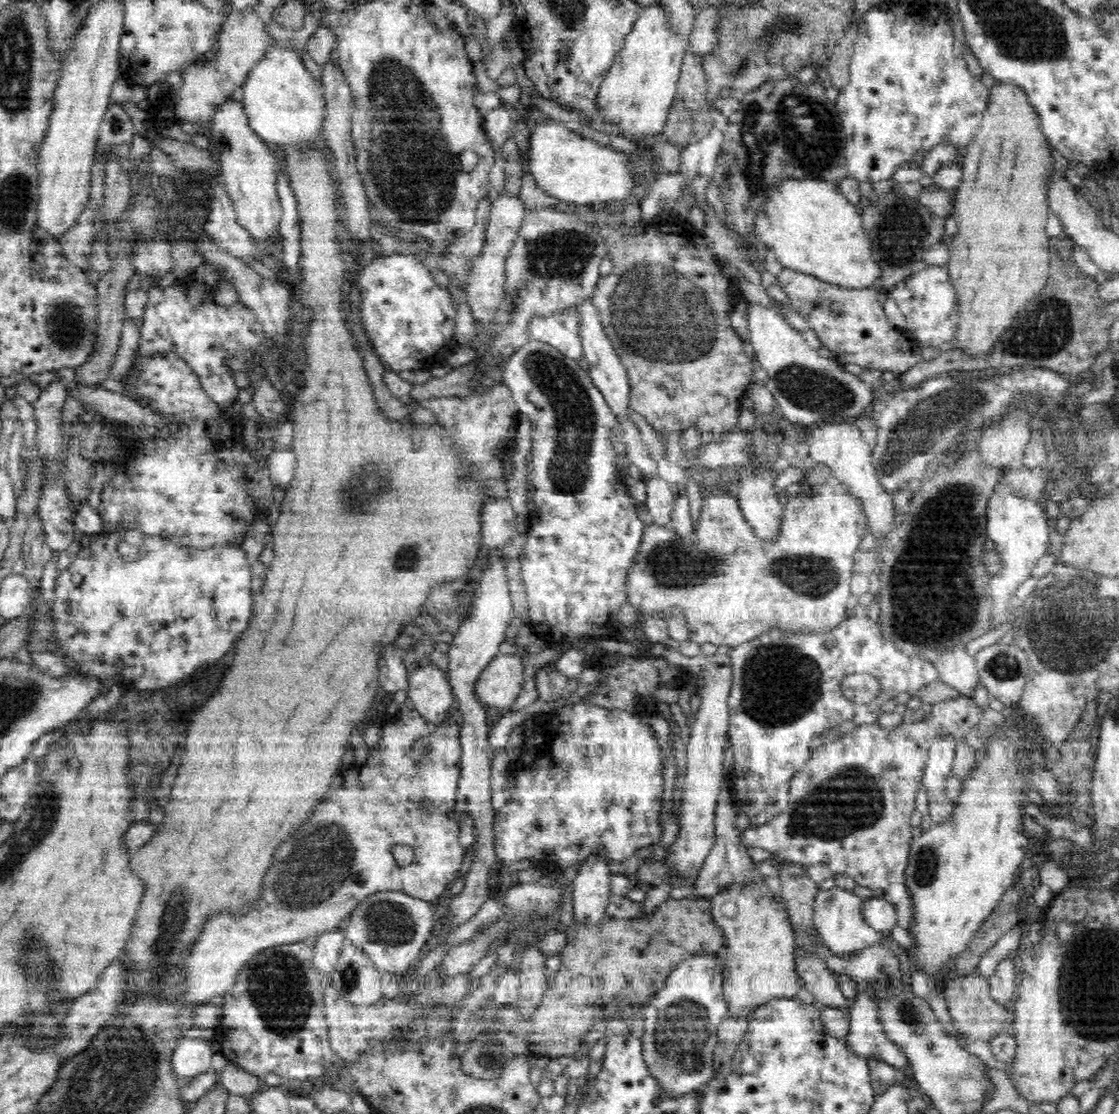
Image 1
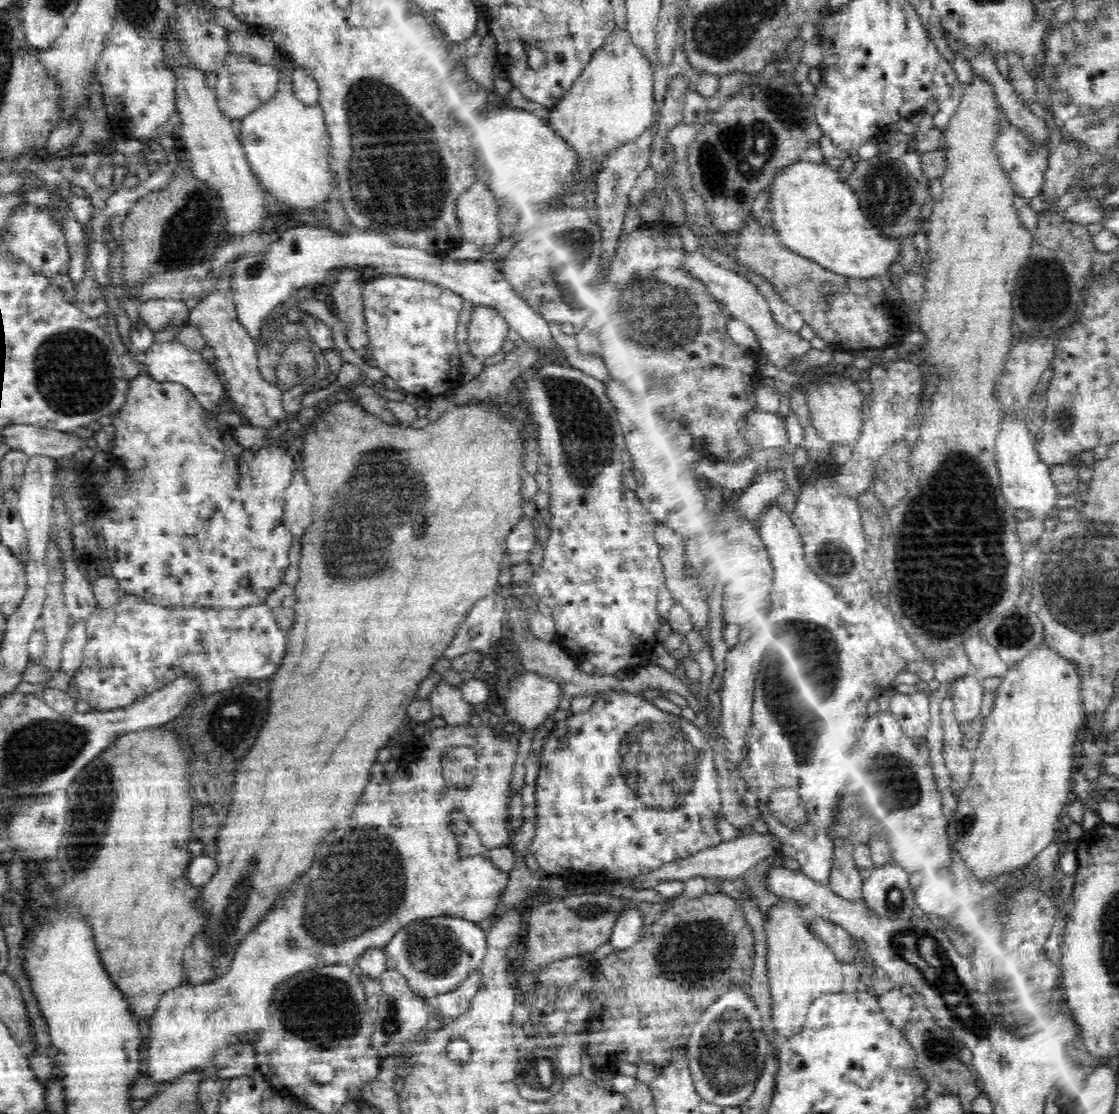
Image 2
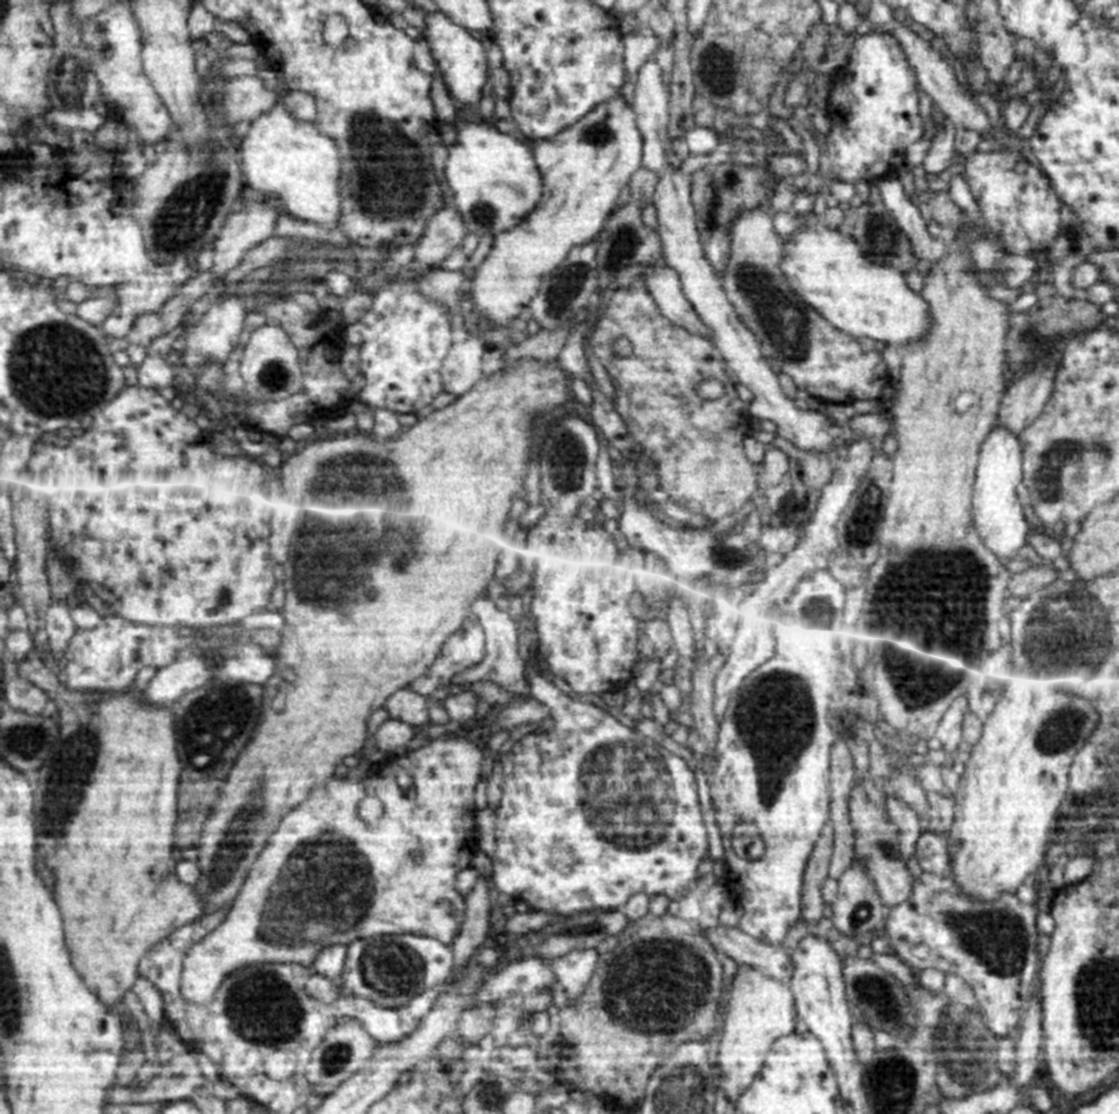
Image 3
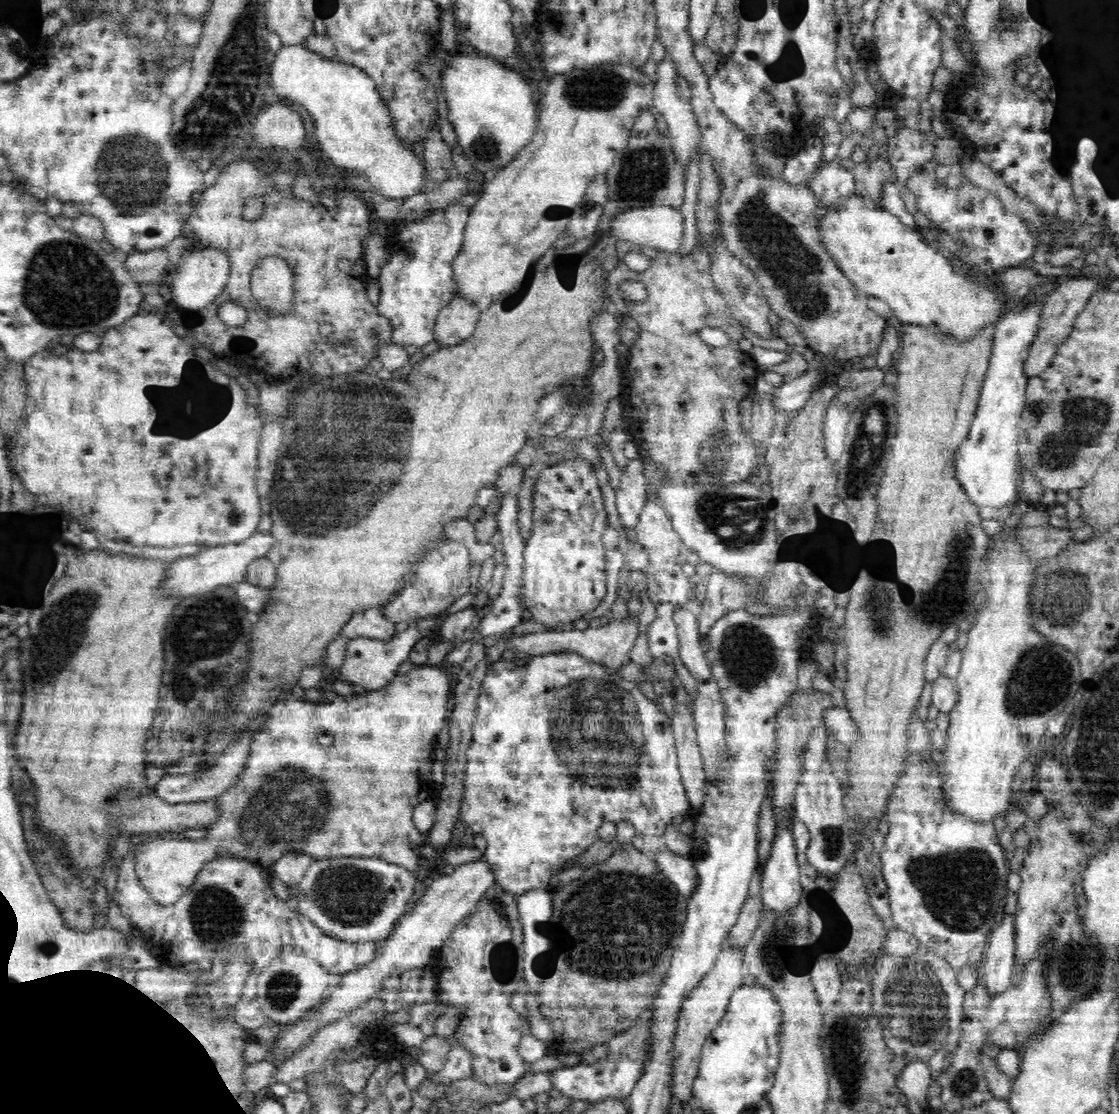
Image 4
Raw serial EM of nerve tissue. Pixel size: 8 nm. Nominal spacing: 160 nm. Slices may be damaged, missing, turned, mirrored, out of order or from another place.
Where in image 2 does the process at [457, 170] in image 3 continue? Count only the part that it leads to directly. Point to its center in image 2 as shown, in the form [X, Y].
[518, 156]

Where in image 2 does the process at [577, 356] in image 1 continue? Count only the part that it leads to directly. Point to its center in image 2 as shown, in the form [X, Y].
[302, 257]

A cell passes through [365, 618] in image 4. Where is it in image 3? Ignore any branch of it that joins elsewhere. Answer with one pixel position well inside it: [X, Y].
[404, 705]

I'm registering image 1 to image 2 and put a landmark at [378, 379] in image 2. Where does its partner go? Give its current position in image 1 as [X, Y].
[374, 350]

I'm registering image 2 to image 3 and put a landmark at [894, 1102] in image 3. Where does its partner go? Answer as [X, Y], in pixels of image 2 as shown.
[938, 1057]

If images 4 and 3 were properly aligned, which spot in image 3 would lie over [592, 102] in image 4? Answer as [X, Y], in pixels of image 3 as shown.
[576, 159]

